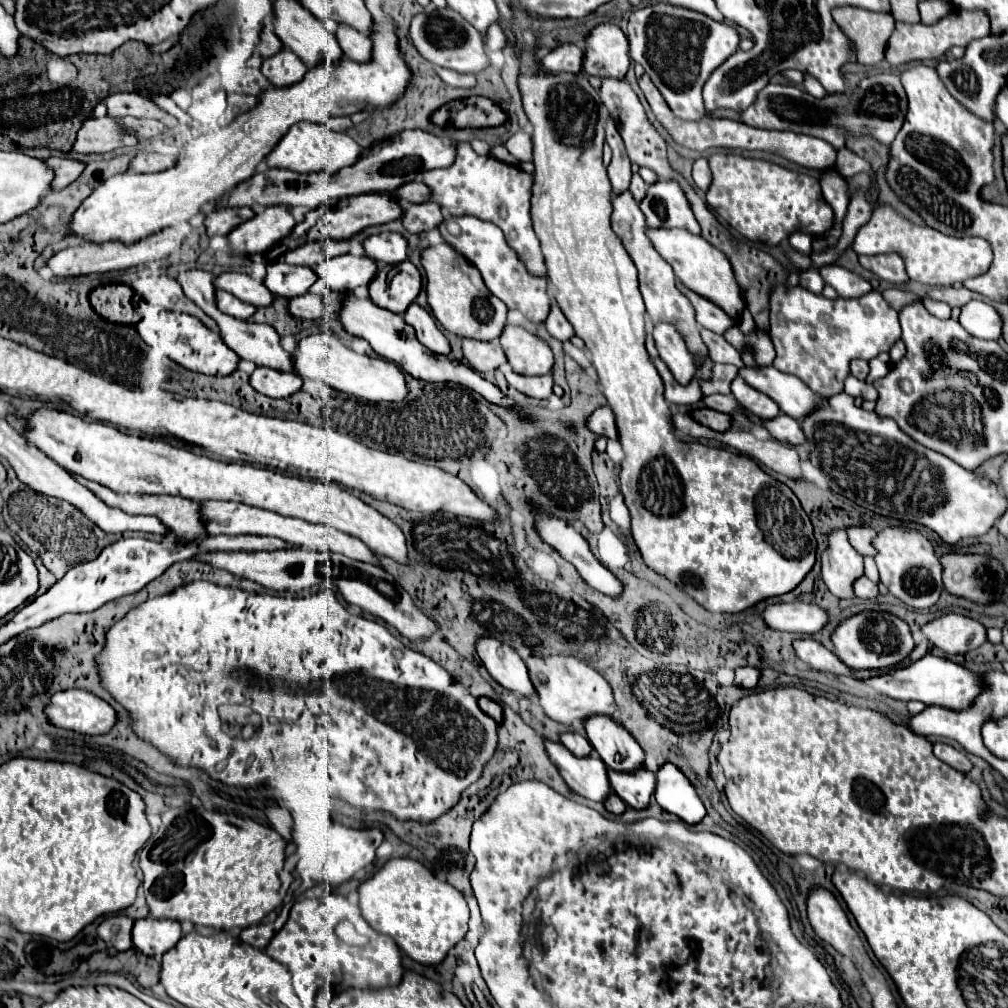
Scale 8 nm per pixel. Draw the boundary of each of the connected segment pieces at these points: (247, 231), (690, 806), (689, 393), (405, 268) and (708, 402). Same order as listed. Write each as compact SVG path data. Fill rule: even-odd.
M268 206L228 234L230 248L238 256L264 252L276 242L284 240L294 226L296 226L296 220L290 208Z
M666 764L656 774L656 802L686 824L698 824L706 816L702 800L696 796L690 780L674 766Z
M660 358L654 360L654 366L656 366L656 370L660 372L660 376L662 376L662 380L664 380L664 388L666 388L666 390L664 390L664 398L666 398L668 402L686 404L686 406L700 402L702 390L700 390L700 386L698 386L698 378L694 378L694 382L690 382L690 386L678 386L678 382L674 382L670 370L666 370L666 364L664 364Z
M404 260L396 266L388 266L376 274L370 282L368 292L376 306L404 314L406 308L416 300L422 286L422 276L418 268Z
M710 394L710 396L702 398L702 404L704 404L706 408L718 410L718 412L726 412L726 414L730 414L730 412L736 410L736 408L742 410L742 406L740 406L732 396L724 396L724 394Z

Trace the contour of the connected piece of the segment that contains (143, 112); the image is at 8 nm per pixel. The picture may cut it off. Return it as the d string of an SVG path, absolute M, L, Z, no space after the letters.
M122 92L122 94L110 94L106 98L106 106L108 106L108 114L110 116L134 116L134 118L158 118L164 126L174 126L176 118L166 114L164 110L160 110L156 104L152 104L150 100L138 96L138 94L130 94L130 92Z

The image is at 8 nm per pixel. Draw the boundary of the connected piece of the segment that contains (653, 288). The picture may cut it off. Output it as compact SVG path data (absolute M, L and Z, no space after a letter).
M626 190L622 194L614 194L612 206L614 206L612 228L614 228L616 236L622 240L624 250L630 254L632 262L638 268L640 292L642 292L642 298L644 298L644 304L646 304L648 318L652 320L652 324L658 324L658 322L670 322L670 324L674 324L674 328L686 340L690 354L698 360L698 374L700 374L700 378L710 378L710 370L712 370L714 362L710 362L710 356L706 352L706 344L702 344L702 336L700 336L700 330L698 330L694 308L690 306L690 300L676 288L676 276L670 270L670 264L662 260L662 256L654 250L652 242L646 238L646 234L644 234L646 220L644 220L644 214L638 208L638 202L630 194L630 190Z

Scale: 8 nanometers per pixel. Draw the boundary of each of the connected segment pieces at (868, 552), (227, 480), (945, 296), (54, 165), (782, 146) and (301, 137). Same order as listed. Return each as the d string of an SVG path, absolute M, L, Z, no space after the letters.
M852 526L850 530L846 530L850 544L856 548L858 554L862 556L874 556L874 544L872 538L876 536L876 532L872 528L860 528L860 526Z
M36 410L32 416L26 416L22 420L22 426L26 428L28 442L36 444L48 458L52 458L68 472L82 474L84 478L90 478L94 482L102 482L106 486L122 484L120 488L136 494L170 494L198 502L232 500L290 518L308 516L310 520L304 518L306 522L324 522L326 526L360 538L376 554L388 556L400 564L408 564L406 536L400 526L396 522L390 522L390 518L382 516L336 482L302 480L294 476L282 476L268 468L196 456L188 450L174 448L162 440L148 440L142 436L124 434L114 426L106 426L104 422L90 422L58 410Z
M934 288L932 292L930 292L930 296L934 298L934 300L942 300L942 302L946 302L946 304L950 304L950 306L964 306L966 302L970 302L970 300L986 300L984 296L980 296L978 292L970 292L970 290L966 290L966 288Z
M64 156L48 158L48 166L56 172L56 178L54 178L54 184L52 184L54 190L66 188L68 184L72 184L82 174L82 170L86 168L84 162L74 160L74 158L64 158Z
M644 74L638 80L648 104L652 106L658 122L672 134L672 138L680 144L680 142L694 142L694 150L708 150L708 148L744 148L744 150L768 150L768 152L776 152L788 160L794 160L806 168L830 168L836 162L836 154L838 150L834 146L830 146L828 142L822 142L820 138L814 136L806 136L806 134L794 134L794 132L782 132L782 130L762 130L762 128L752 128L748 124L736 122L736 120L700 120L700 122L680 122L668 108L666 102L662 98L662 94L658 92L658 88L650 82L648 74Z
M298 122L294 124L288 134L278 142L278 146L272 150L272 154L268 154L266 164L268 166L284 166L296 172L328 172L328 174L336 174L340 168L344 166L352 166L358 156L360 156L362 148L348 136L348 134L340 134L330 130L324 124L318 122Z

